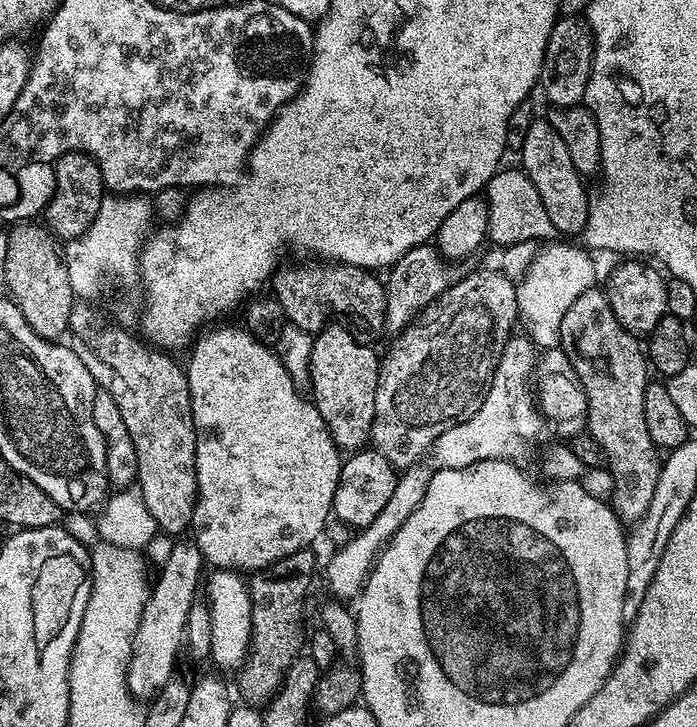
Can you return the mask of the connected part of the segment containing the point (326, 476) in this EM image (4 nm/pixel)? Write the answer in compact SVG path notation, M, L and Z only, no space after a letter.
M228 324L225 328L216 328L220 326L212 326L207 330L201 331L197 335L194 343L191 345L190 353L192 352L192 357L189 358L188 364L186 363L186 371L188 374L188 389L190 390L190 402L192 403L192 417L194 418L194 430L196 431L196 505L194 506L194 514L192 515L192 528L194 529L194 541L201 552L203 559L213 569L216 570L235 570L241 574L256 574L259 573L262 568L269 568L274 562L278 562L282 558L286 558L290 554L294 554L298 550L315 545L315 540L319 538L320 531L325 531L326 525L324 523L330 520L332 516L332 503L334 502L334 494L338 490L338 478L340 477L340 471L338 469L338 459L336 460L336 455L338 455L338 449L336 444L331 439L330 430L327 429L326 422L320 420L319 414L314 410L313 401L311 399L305 398L303 400L300 397L301 389L295 384L295 382L290 378L290 374L286 374L286 368L282 366L280 357L276 355L275 351L269 345L263 344L260 339L252 335L248 331L247 327L240 326L240 328L235 328L234 325Z

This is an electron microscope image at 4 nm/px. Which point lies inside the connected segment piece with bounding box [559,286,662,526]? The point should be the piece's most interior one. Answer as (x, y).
(611, 363)

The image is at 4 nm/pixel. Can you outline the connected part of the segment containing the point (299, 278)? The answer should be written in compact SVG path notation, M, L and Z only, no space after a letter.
M335 262L308 263L312 264L300 264L297 268L281 267L271 281L274 299L282 306L287 323L313 334L332 325L343 325L356 334L384 332L386 284L381 277L380 280L376 277L379 275L375 271Z

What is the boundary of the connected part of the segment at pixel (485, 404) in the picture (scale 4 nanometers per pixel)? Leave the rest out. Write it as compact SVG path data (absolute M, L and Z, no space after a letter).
M516 334L509 340L496 372L492 376L492 385L488 387L488 397L482 402L478 414L450 430L446 430L438 439L432 441L427 453L427 462L413 464L403 469L399 475L394 494L390 494L390 502L382 506L382 514L370 522L370 526L359 529L351 538L336 548L337 552L328 560L324 568L324 576L328 579L328 588L335 599L340 602L352 602L364 589L364 584L372 573L372 565L376 563L380 553L387 548L393 534L402 527L406 518L414 514L414 510L426 498L426 486L430 486L430 478L436 470L458 470L483 460L506 460L520 462L528 452L528 447L540 436L546 427L540 415L540 409L534 399L534 373L538 349L527 335Z

